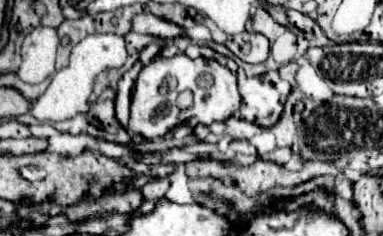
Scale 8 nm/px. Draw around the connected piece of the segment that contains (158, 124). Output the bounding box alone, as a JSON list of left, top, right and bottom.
[129,53,241,141]

